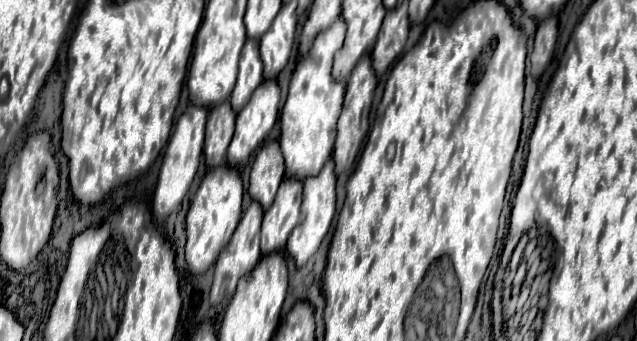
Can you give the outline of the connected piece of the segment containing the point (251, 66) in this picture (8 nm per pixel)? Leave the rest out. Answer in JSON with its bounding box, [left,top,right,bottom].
[230,40,262,112]

